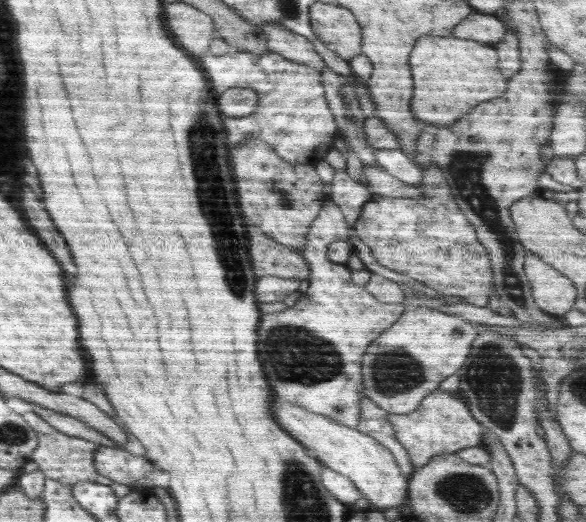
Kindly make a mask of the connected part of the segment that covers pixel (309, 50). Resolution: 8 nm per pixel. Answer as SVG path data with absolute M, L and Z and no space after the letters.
M266 23L261 30L265 36L266 48L270 52L281 54L294 62L314 67L320 72L326 67L314 45L306 37L291 33L286 27L276 23Z

